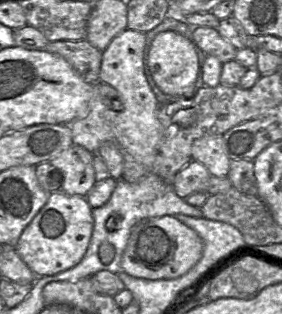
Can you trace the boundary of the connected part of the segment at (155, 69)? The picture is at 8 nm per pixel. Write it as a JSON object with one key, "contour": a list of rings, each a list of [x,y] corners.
{"contour":[[[173,31],[157,34],[149,50],[148,66],[155,84],[163,93],[173,96],[182,95],[185,98],[194,96],[198,56],[194,44],[185,36]]]}

